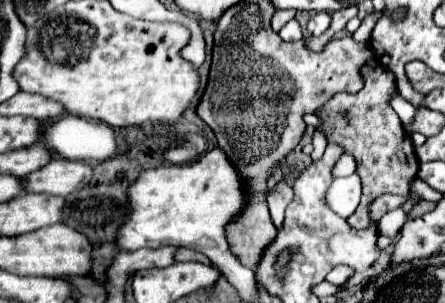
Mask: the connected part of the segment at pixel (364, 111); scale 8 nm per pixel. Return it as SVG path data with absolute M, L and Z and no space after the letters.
M361 68L363 78L365 78L365 86L363 90L359 90L357 94L337 94L333 96L323 108L317 110L317 114L323 118L323 128L319 128L329 142L337 142L341 146L345 146L347 154L353 154L357 160L357 174L361 176L363 182L363 196L361 196L361 204L355 210L353 216L347 219L348 224L352 228L365 229L369 224L369 204L381 196L381 194L407 194L409 192L409 182L417 176L419 170L419 162L415 156L415 148L411 142L411 136L405 134L403 126L399 124L399 116L395 114L395 110L391 108L391 96L397 92L395 86L395 78L391 74L391 70L387 68Z

